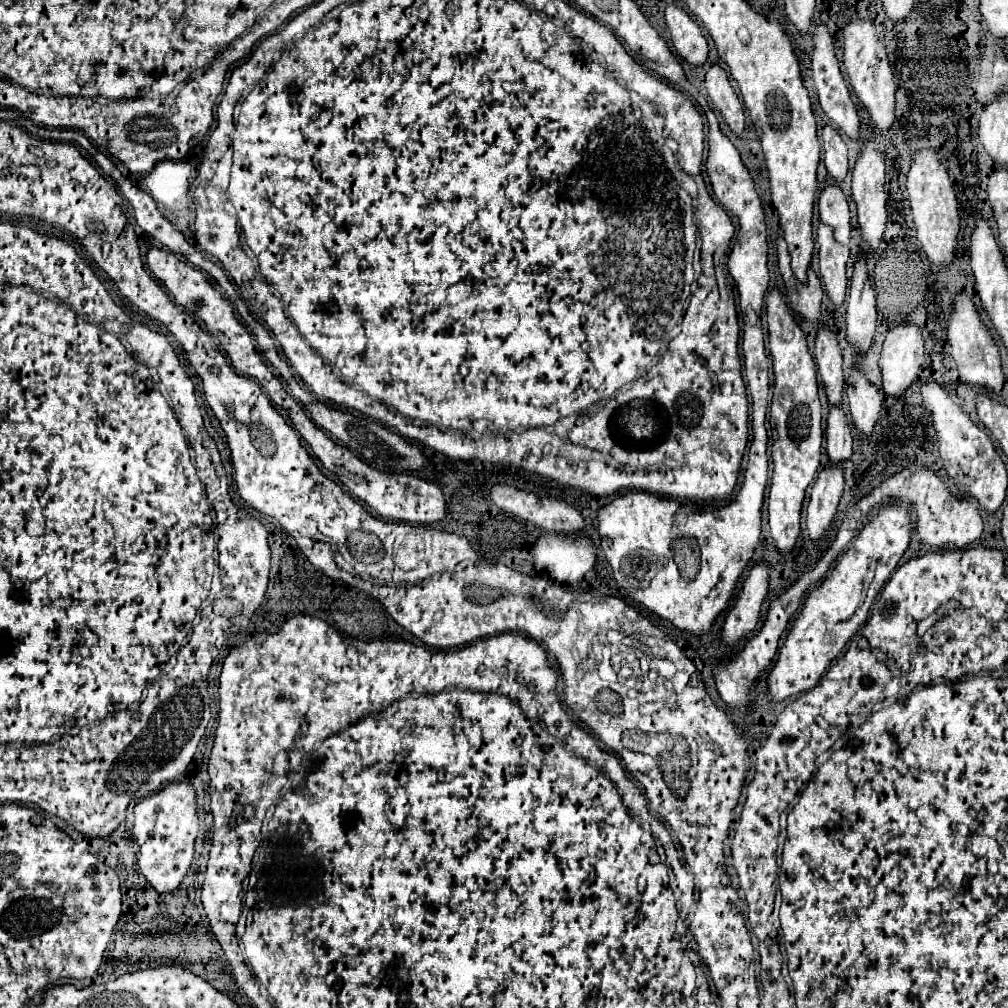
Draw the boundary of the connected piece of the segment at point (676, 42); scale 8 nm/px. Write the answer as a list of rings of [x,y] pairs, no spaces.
[[[675,4],[667,6],[665,22],[671,30],[671,44],[677,50],[677,54],[691,66],[697,66],[697,68],[705,66],[709,46],[699,24],[691,20],[689,14]]]

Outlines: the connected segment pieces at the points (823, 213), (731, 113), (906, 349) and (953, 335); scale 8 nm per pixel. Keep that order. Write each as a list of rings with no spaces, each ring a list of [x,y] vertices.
[[[827,186],[819,194],[819,220],[833,228],[833,238],[839,244],[849,244],[849,206],[837,186]]]
[[[711,66],[705,76],[705,88],[713,102],[713,108],[725,118],[731,132],[741,134],[745,128],[745,114],[735,90],[729,84],[725,70],[719,66]]]
[[[899,324],[889,330],[881,350],[883,394],[899,398],[917,378],[923,364],[921,330],[913,324]]]
[[[959,294],[955,298],[953,314],[949,320],[949,344],[953,348],[953,358],[957,362],[959,376],[965,382],[983,388],[987,394],[999,396],[1003,390],[1003,382],[1005,382],[1005,376],[1001,370],[1001,360],[999,360],[999,348],[995,346],[991,332],[981,324],[971,298],[965,294]]]

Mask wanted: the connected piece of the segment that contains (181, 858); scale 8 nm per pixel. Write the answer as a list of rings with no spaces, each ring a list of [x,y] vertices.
[[[173,782],[135,806],[133,838],[139,844],[139,870],[159,894],[175,892],[191,866],[199,830],[195,808],[195,790],[189,782]]]

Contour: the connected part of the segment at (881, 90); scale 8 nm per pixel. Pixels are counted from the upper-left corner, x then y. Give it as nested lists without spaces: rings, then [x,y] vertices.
[[[851,20],[845,26],[843,34],[845,34],[845,50],[843,50],[845,52],[845,68],[849,74],[851,86],[855,88],[863,106],[867,108],[875,128],[891,130],[893,122],[897,120],[897,116],[895,116],[895,76],[891,72],[885,46],[879,40],[879,36],[875,34],[875,28],[871,26],[871,22]]]

